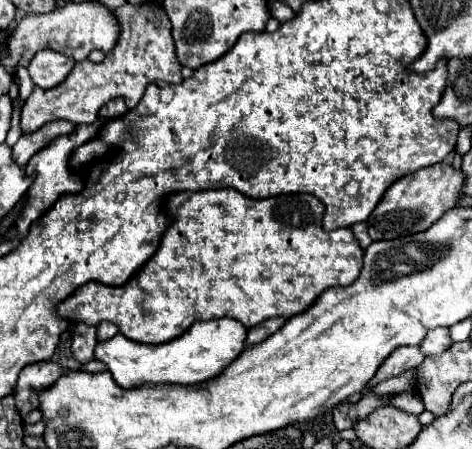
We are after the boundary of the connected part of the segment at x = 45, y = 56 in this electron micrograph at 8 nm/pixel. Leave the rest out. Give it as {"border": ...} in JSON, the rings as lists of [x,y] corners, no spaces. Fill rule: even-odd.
{"border":[[[41,50],[35,54],[35,58],[29,64],[29,76],[35,82],[35,86],[43,84],[45,88],[53,88],[59,82],[63,82],[67,78],[67,74],[73,68],[73,60],[53,52],[53,50]]]}

